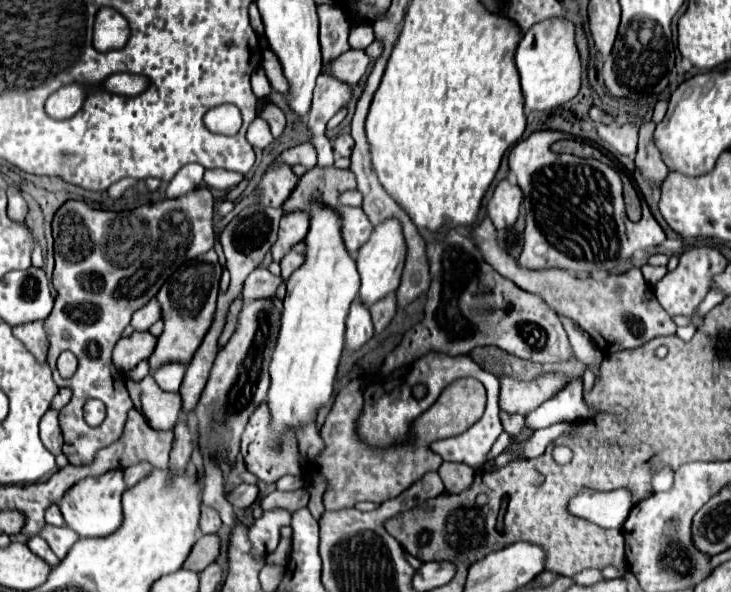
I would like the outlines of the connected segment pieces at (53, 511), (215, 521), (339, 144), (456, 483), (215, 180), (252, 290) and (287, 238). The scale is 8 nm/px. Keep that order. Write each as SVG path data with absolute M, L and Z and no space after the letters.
M51 504L51 506L47 508L47 512L45 512L45 522L47 522L47 524L53 524L53 526L65 526L65 520L63 520L61 510L59 510L57 504Z
M203 506L199 526L201 526L201 532L203 534L215 534L219 530L219 526L221 526L221 518L219 518L219 514L213 508Z
M341 134L335 138L335 144L333 144L335 152L339 156L351 156L351 150L353 150L353 138L351 134Z
M445 462L445 464L439 468L439 476L441 476L447 492L451 492L451 494L461 494L463 490L471 488L475 474L473 474L471 466Z
M205 170L205 184L215 190L229 190L229 188L233 188L233 184L239 184L241 180L243 180L243 176L237 172Z
M259 266L243 282L241 298L245 302L247 300L257 300L257 298L271 298L271 296L275 296L275 290L281 282L283 282L281 276L273 276L267 268Z
M295 210L295 212L285 214L281 218L279 238L271 248L273 260L279 262L285 256L285 252L289 252L289 248L293 244L297 244L297 242L301 242L305 238L307 230L309 230L309 214L305 210Z

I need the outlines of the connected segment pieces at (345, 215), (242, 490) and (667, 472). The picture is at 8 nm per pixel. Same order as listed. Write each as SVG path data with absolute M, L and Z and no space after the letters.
M339 206L337 208L341 218L343 218L343 240L347 244L347 250L355 256L357 250L365 244L365 240L373 232L373 224L365 216L363 208L353 208L353 206Z
M241 484L237 486L229 496L227 500L235 506L235 508L249 508L255 500L257 500L257 494L259 494L259 488L257 484Z
M669 466L661 468L659 472L653 474L653 480L651 480L651 486L655 492L661 492L661 490L669 490L673 486L673 470Z

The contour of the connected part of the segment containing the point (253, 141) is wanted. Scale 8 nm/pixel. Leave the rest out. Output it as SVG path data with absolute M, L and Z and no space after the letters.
M255 118L247 130L247 140L251 146L257 146L257 148L265 148L273 142L273 136L271 136L271 130L269 130L269 124L263 120L263 118Z

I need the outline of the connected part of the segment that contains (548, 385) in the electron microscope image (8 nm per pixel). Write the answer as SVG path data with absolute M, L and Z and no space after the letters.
M563 372L559 374L543 374L532 381L519 381L511 376L501 376L501 392L499 392L499 408L509 414L521 414L535 410L545 400L551 400L557 396L573 376L567 376Z

